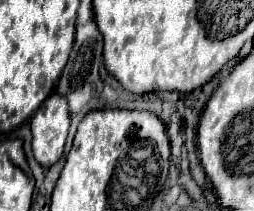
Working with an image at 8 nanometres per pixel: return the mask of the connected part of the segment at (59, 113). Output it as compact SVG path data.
M51 94L31 118L33 154L45 168L55 164L65 148L69 130L69 104L65 96Z

